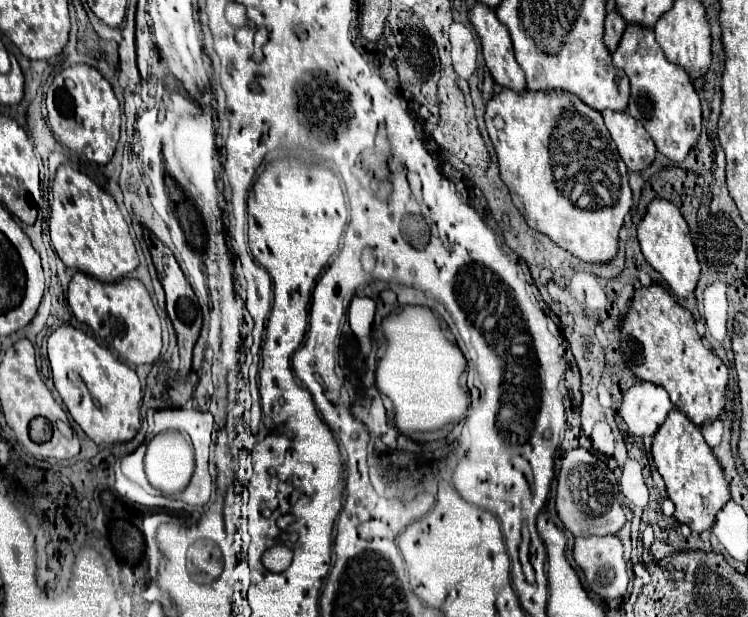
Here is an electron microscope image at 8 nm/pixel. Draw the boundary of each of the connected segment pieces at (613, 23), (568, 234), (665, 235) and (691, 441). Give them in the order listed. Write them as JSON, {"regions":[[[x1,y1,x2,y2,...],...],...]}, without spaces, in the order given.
{"regions":[[[612,10,606,16,606,34,604,34,604,42,606,42,606,48,610,54,614,54,614,50,618,48,624,30,626,30,626,22,620,18,620,14,616,10]],[[504,88,488,102,486,128,498,154,500,176,526,224,582,262,608,264,614,260,618,252,618,232,632,208,632,192,628,186,628,168,622,164,614,140,610,140,602,114,590,110,570,92,528,90,526,94,512,94]],[[652,200,648,206,648,212,644,216,644,220,638,224,638,240,642,246,642,254,648,260,648,264,662,274,662,278,666,280,668,288,672,290,672,294,680,300,686,300,688,294,692,294,696,290,698,278,700,278,700,264,696,258,696,250,690,238,690,230,686,220,682,218,680,210,666,202,666,200]],[[676,410,670,412,666,424,662,424,662,428,652,440,652,460,654,468,666,482,668,498,676,506,674,518,680,524,690,526,690,530,696,534,710,530,716,520,716,514,730,500,730,490,716,456,702,438,700,428,694,426,690,418,686,418,686,414]]]}

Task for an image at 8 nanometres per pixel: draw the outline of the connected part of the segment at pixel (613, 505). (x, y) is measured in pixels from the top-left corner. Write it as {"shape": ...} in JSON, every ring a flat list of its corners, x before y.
{"shape":[[576,448,564,454,556,488,556,510,562,524,574,536,606,536,616,534,626,518,618,502,618,480,608,466,584,448]]}

